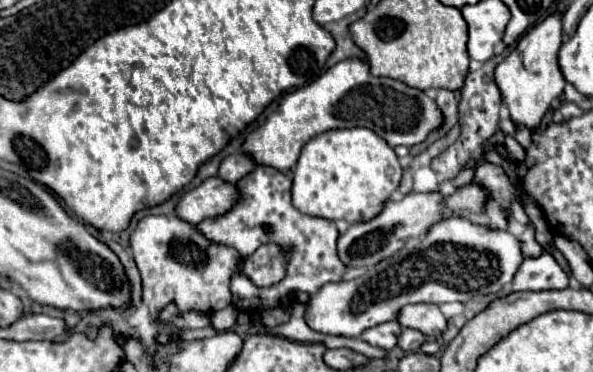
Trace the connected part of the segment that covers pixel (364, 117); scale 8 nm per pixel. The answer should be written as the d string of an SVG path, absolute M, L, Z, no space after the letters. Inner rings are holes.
M345 59L327 69L317 81L309 83L309 87L305 85L285 93L277 111L265 119L263 127L259 125L245 135L241 153L249 155L257 165L269 165L287 173L297 163L303 145L323 131L369 127L391 147L413 147L425 141L427 135L441 125L441 121L441 111L423 91L411 89L395 79L373 77L369 65L361 59Z

